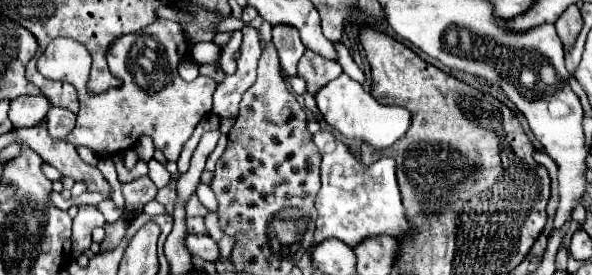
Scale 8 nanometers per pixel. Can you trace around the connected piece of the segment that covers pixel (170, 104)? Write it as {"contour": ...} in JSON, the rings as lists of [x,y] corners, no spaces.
{"contour":[[[157,19],[157,23],[151,23],[143,31],[117,39],[107,53],[107,63],[111,75],[121,79],[121,87],[109,87],[103,93],[79,93],[81,111],[67,141],[107,157],[131,149],[137,137],[151,137],[155,149],[163,151],[169,161],[177,161],[197,123],[211,111],[211,95],[217,85],[205,75],[199,75],[191,83],[179,77],[177,65],[187,47],[181,25],[167,19]]]}

